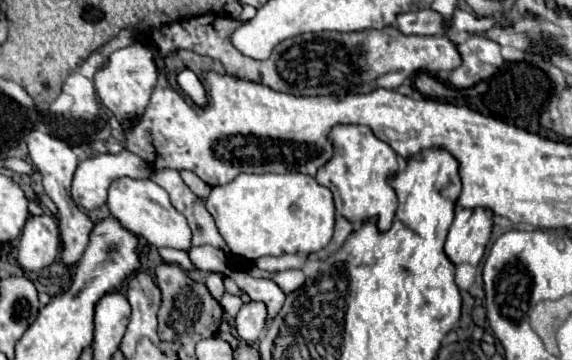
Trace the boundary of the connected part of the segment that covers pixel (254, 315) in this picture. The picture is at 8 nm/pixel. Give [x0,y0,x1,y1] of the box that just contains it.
[234,302,266,344]

